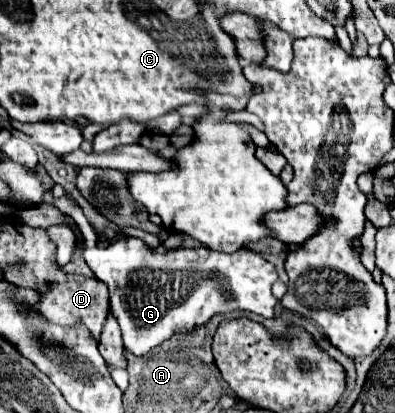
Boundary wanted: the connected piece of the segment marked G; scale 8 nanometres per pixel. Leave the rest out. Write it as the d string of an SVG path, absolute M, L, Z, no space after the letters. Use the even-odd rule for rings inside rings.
M47 191L43 202L52 203L71 216L83 233L83 257L97 279L107 283L109 303L123 331L123 345L131 353L145 355L151 347L161 345L179 331L189 331L193 325L207 323L217 313L245 309L263 317L273 317L277 299L271 295L271 285L277 281L277 271L259 251L241 247L235 253L223 253L207 247L181 247L181 251L175 253L151 253L149 247L135 237L117 239L107 247L99 247L92 225L73 200L65 196L55 198L52 191ZM195 273L201 277L197 285L195 277L191 277Z

